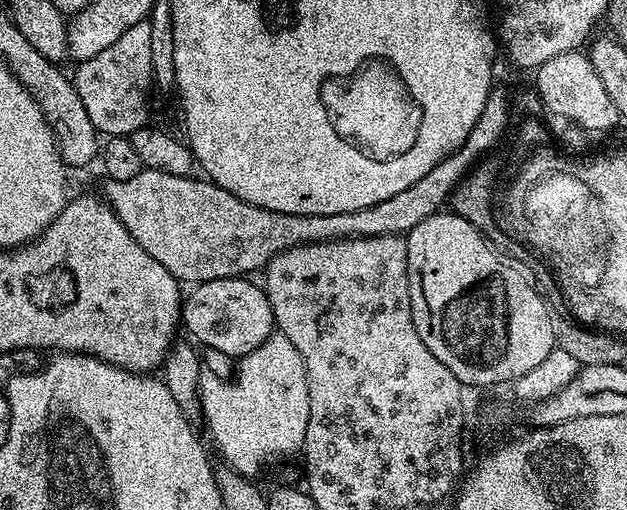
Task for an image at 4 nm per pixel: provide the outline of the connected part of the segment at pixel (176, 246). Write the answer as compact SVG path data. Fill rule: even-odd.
M468 139L459 151L453 151L442 160L422 181L414 181L410 189L378 201L366 209L354 213L330 213L329 215L291 215L274 213L258 205L250 205L234 193L222 189L207 178L175 175L161 171L143 170L130 181L105 182L103 198L112 212L126 225L130 237L158 261L166 265L171 275L181 284L195 285L219 279L238 279L259 272L278 253L304 243L326 243L337 239L351 239L365 235L407 236L426 217L437 214L440 207L449 202L452 190L460 183L470 168L483 156L477 139Z

